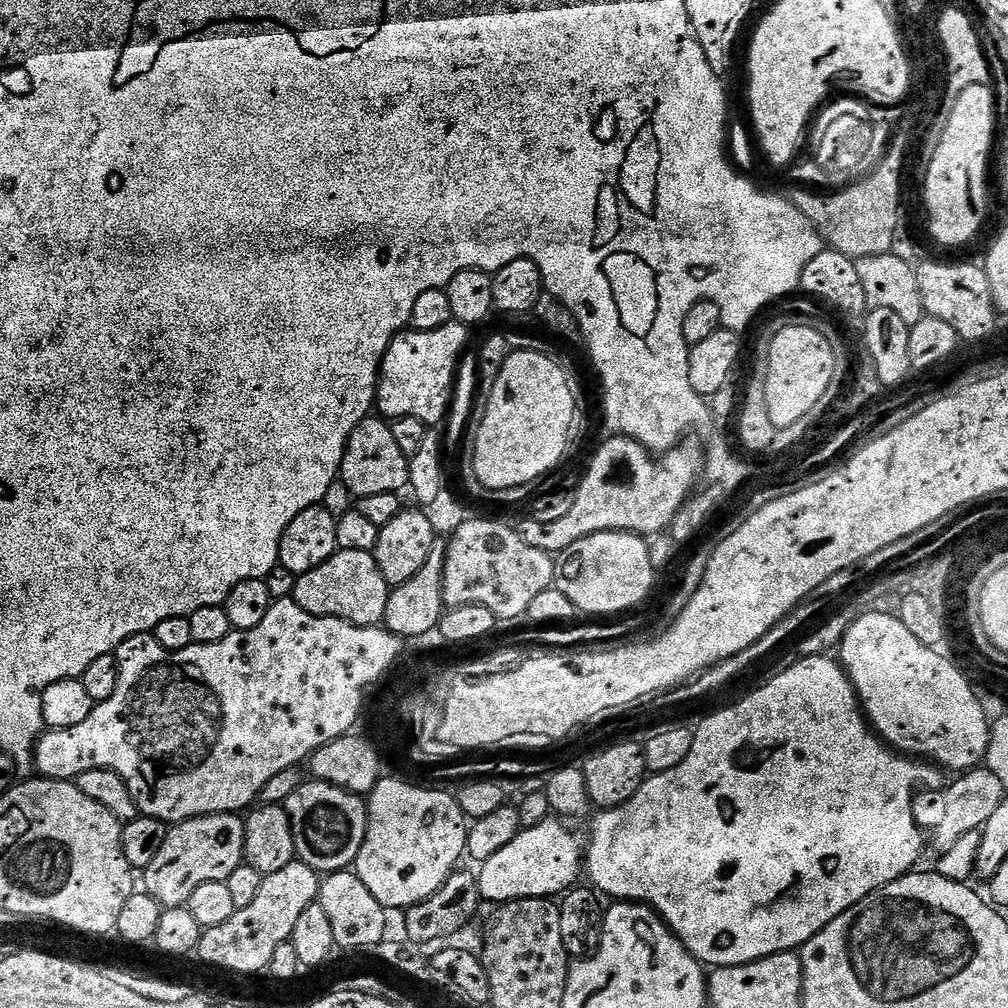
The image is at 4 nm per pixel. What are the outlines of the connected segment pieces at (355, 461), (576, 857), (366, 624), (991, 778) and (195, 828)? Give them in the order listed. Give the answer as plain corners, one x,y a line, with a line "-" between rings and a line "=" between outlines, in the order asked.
372,414
349,434
338,480
341,485
344,483
356,498
391,492
400,494
408,488
408,462
406,454
402,454
402,449
394,438
391,423
=
549,818
538,822
538,826
525,828
514,838
514,842
508,843
504,849
498,850
494,858
483,861
478,868
480,881
480,899
499,906
511,900
522,898
556,898
567,893
582,876
582,869
586,864
586,848
580,840
567,828
565,821
560,818
=
338,550
329,560
322,562
322,566
296,578
291,599
302,606
302,610
315,616
342,618
363,628
375,628
384,623
389,591
390,586
386,578
382,578
382,570
378,570
373,553
=
977,766
959,775
950,786
922,788
912,795
911,812
917,827
927,832
935,853
953,848
964,834
977,832
990,820
991,815
1006,798
1006,789
998,776
986,766
=
216,812
213,816
181,820
169,827
162,850
150,866
143,868
143,891
153,896
161,909
185,907
198,886
206,886
206,882
224,882
234,870
238,870
238,866
244,863
245,842
244,820
239,815

